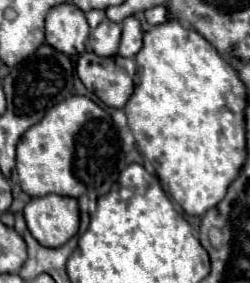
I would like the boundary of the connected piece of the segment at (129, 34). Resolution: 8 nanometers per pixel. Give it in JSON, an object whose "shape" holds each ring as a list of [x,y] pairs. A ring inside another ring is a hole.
{"shape":[[[126,17],[122,21],[122,39],[120,39],[120,49],[118,53],[122,57],[134,57],[142,47],[142,27],[136,17]]]}

